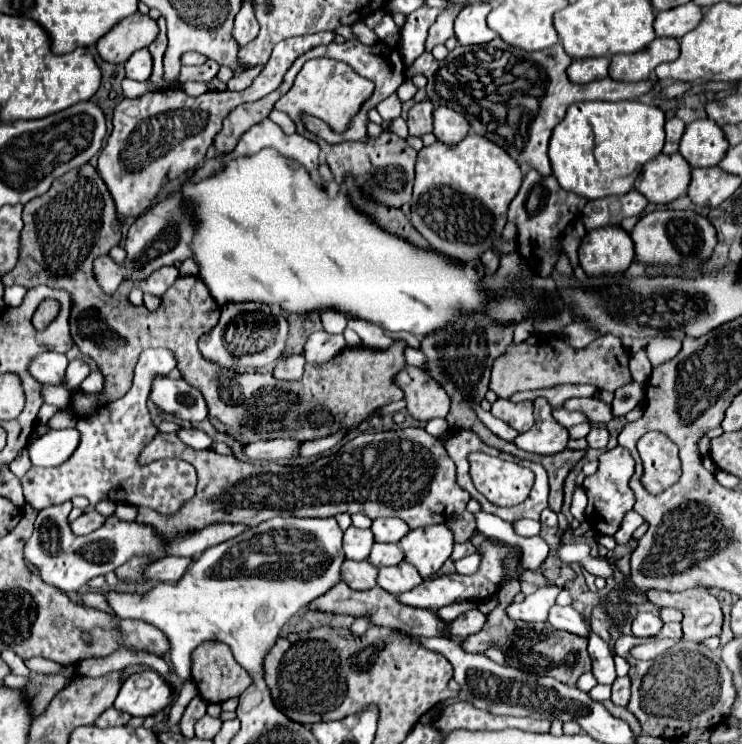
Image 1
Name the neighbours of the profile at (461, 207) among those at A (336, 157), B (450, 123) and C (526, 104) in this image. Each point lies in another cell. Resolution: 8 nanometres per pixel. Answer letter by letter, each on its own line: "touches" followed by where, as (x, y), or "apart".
A: touches (414, 177)
B: touches (455, 143)
C: touches (500, 147)

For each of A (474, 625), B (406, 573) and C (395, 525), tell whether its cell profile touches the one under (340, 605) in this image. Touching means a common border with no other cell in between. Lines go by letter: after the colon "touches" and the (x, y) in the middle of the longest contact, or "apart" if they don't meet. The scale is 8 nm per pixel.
A: touches (448, 630)
B: touches (387, 591)
C: apart

